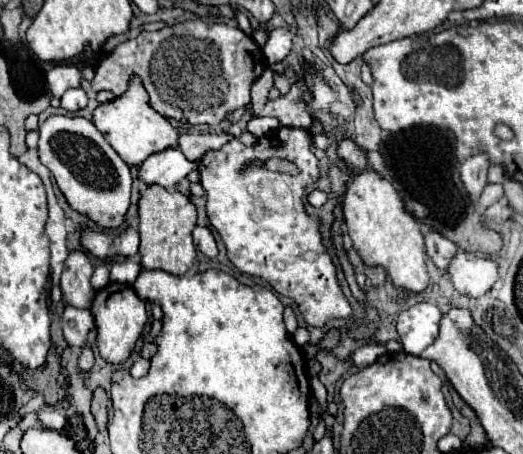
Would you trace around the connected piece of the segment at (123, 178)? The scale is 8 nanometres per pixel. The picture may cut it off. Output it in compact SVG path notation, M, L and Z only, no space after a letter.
M51 116L39 126L39 158L51 170L57 186L65 194L69 206L81 214L87 214L95 224L103 228L117 228L123 224L125 212L129 208L131 192L131 172L129 166L119 158L103 134L93 126L93 122L81 116Z

